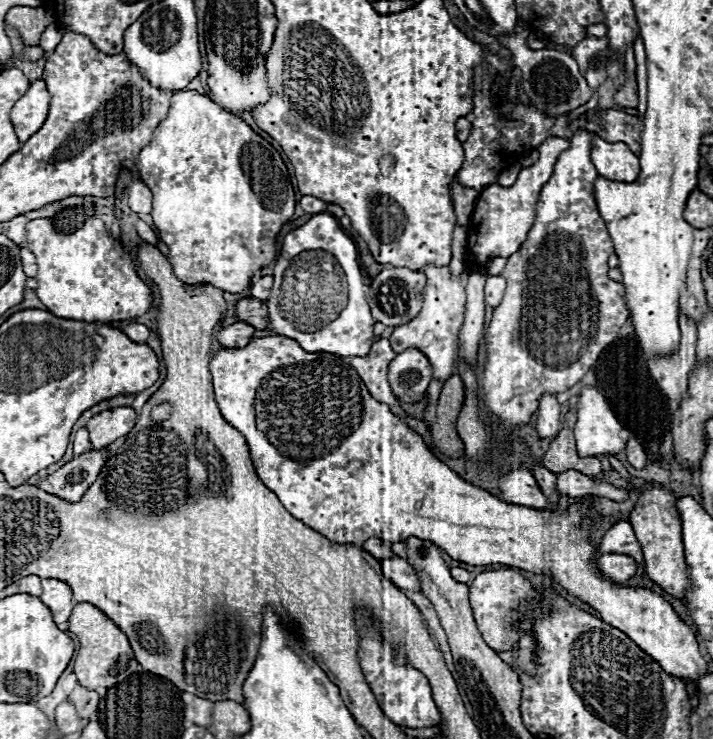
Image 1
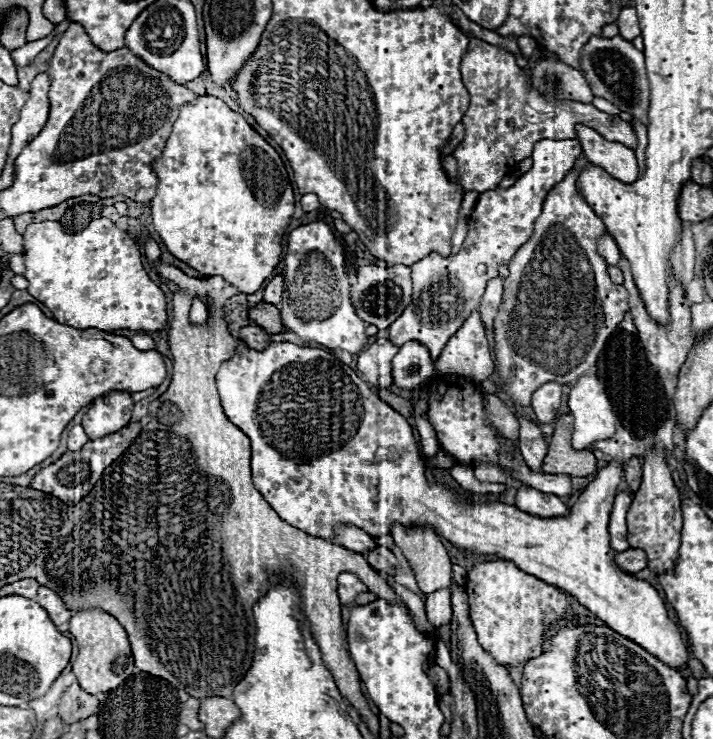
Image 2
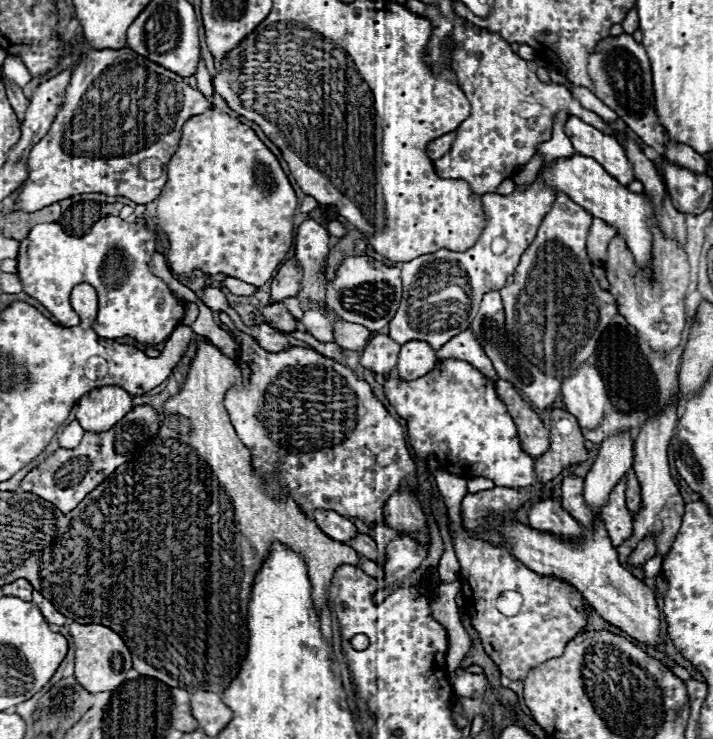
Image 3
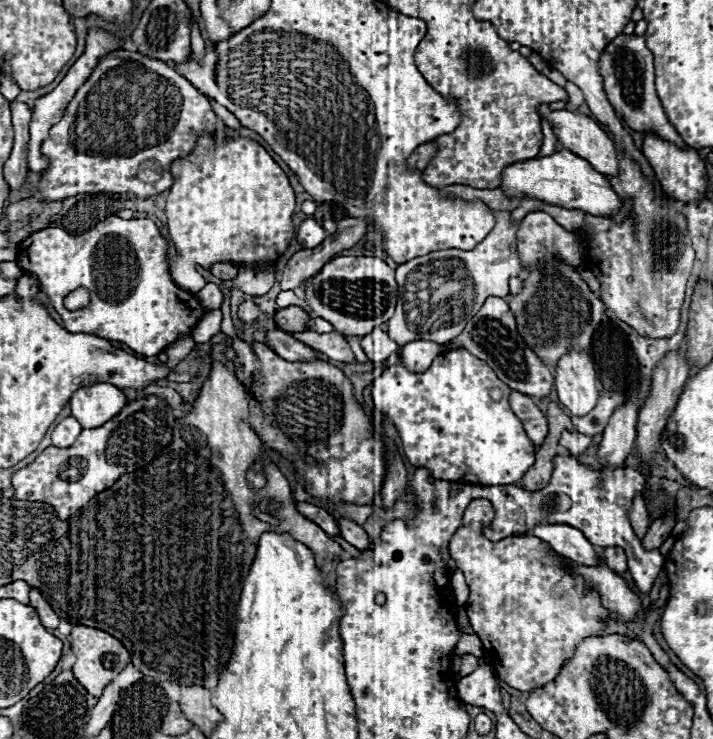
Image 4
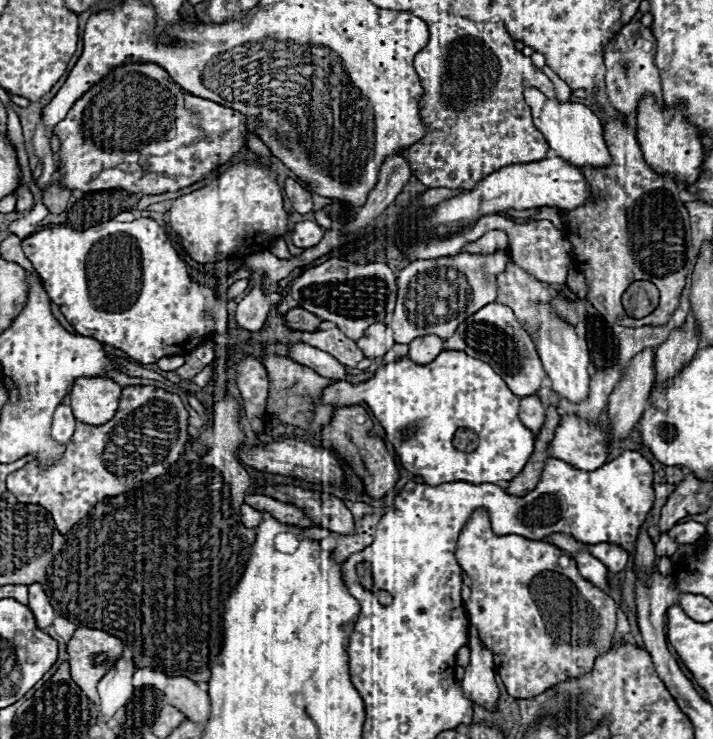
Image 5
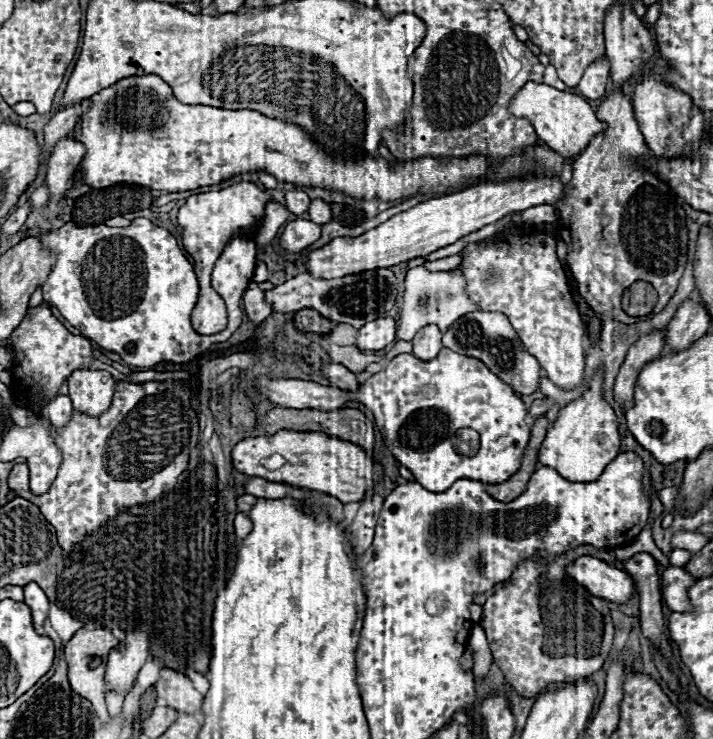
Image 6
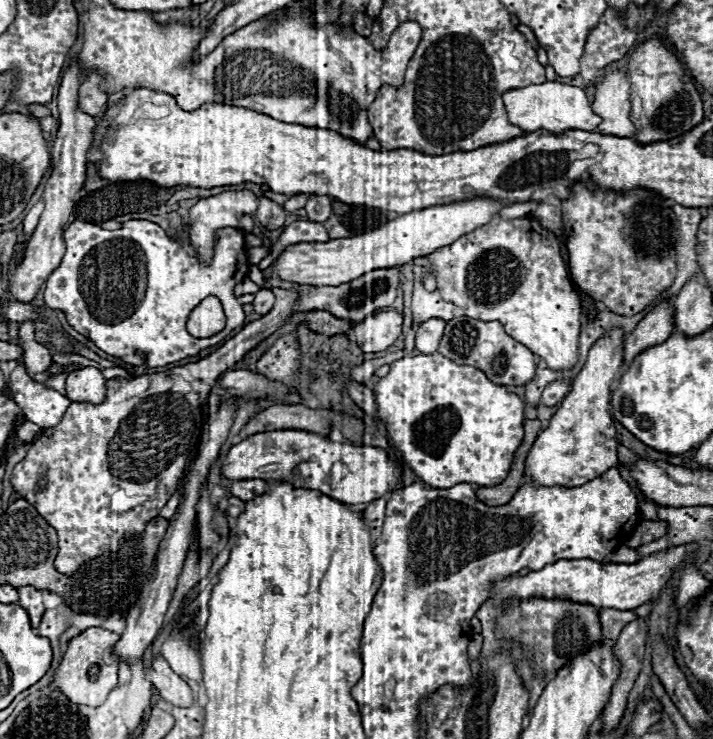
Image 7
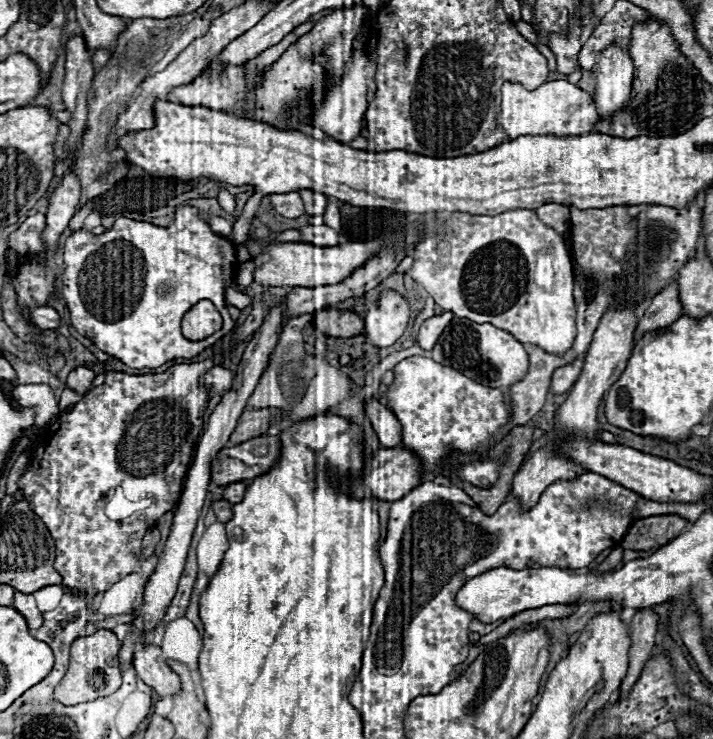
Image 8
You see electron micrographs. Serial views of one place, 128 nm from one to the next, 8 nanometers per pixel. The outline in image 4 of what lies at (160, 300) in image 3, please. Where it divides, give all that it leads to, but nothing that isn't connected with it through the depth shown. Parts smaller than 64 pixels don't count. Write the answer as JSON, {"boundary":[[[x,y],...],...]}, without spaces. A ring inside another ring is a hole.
{"boundary":[[[108,216],[104,222],[98,222],[92,230],[72,236],[64,228],[42,228],[32,232],[24,242],[18,246],[18,266],[24,274],[34,276],[38,282],[40,292],[48,296],[56,312],[64,320],[64,328],[70,332],[88,332],[106,340],[118,340],[130,346],[136,354],[156,356],[168,344],[172,344],[180,334],[190,334],[196,322],[202,318],[204,308],[200,300],[182,288],[170,278],[168,272],[168,244],[160,236],[156,224],[148,218],[120,218]],[[86,286],[90,290],[90,306],[84,310],[68,310],[64,308],[64,298],[72,290]]]}

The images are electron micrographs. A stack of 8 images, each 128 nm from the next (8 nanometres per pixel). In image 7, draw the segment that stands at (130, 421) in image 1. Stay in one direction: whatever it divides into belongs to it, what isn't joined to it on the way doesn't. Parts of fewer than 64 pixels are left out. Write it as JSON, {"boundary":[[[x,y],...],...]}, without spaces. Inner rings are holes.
{"boundary":[[[98,368],[94,370],[76,370],[68,374],[66,396],[72,402],[90,402],[100,404],[106,398],[106,378]]]}

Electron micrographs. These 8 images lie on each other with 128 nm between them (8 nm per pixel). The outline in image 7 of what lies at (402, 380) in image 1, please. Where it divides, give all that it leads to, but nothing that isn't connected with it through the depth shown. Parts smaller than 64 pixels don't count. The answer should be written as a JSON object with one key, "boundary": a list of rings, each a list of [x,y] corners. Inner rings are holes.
{"boundary":[[[438,318],[424,322],[416,332],[416,350],[420,350],[422,354],[434,354],[444,334],[444,326],[446,322],[440,322]]]}

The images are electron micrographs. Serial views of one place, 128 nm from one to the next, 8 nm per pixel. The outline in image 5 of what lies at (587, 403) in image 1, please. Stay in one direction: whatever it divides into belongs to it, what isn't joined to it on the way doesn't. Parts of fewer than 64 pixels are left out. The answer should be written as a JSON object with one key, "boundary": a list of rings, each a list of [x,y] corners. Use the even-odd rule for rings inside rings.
{"boundary":[[[510,262],[508,270],[498,276],[498,286],[500,286],[498,302],[504,302],[506,306],[510,306],[514,310],[518,322],[528,330],[528,334],[536,342],[536,350],[540,354],[542,366],[544,366],[548,378],[552,380],[552,390],[558,392],[562,398],[570,400],[572,404],[586,400],[588,392],[590,392],[588,346],[586,346],[586,340],[576,336],[572,326],[568,326],[566,322],[560,322],[560,318],[556,318],[552,314],[550,302],[556,296],[556,290],[550,284],[544,284],[544,282],[532,278],[514,262]]]}

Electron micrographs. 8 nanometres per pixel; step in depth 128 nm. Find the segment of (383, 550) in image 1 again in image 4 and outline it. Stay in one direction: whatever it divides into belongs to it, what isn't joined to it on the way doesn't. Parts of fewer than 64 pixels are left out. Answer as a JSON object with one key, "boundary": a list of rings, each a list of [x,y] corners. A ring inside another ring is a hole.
{"boundary":[[[298,502],[296,508],[298,508],[298,512],[304,514],[308,520],[312,520],[314,524],[318,524],[328,536],[338,536],[338,534],[340,534],[338,522],[336,522],[336,518],[334,518],[328,510],[318,508],[318,506],[314,506],[314,504],[308,504],[308,502]]]}

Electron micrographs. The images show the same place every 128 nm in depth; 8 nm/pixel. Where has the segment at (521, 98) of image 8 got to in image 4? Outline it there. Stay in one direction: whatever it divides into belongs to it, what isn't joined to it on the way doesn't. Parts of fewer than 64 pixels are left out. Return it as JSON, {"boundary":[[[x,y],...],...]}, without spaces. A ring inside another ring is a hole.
{"boundary":[[[548,104],[540,106],[540,116],[542,116],[542,120],[548,120],[552,124],[554,134],[564,148],[568,148],[570,152],[574,152],[580,158],[586,158],[594,166],[594,170],[598,170],[606,176],[618,176],[618,152],[614,148],[614,142],[592,118],[588,118],[586,114],[568,112],[568,110],[548,110]]]}

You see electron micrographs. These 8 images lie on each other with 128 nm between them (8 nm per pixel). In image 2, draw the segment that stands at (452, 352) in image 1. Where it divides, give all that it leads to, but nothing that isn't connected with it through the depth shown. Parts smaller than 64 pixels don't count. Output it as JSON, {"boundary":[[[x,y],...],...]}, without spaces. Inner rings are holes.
{"boundary":[[[576,138],[536,142],[532,152],[534,166],[526,174],[522,174],[514,182],[514,186],[494,188],[478,196],[474,212],[470,214],[466,242],[458,254],[448,258],[430,254],[412,264],[412,302],[388,328],[388,338],[394,346],[404,346],[406,342],[416,340],[430,350],[434,362],[440,358],[446,342],[464,324],[468,314],[480,304],[486,282],[500,276],[498,266],[508,264],[514,258],[516,250],[524,246],[524,242],[528,242],[528,238],[534,234],[534,222],[540,216],[548,190],[556,182],[560,182],[560,178],[564,178],[564,174],[574,166],[574,160],[580,152],[582,146]]]}

